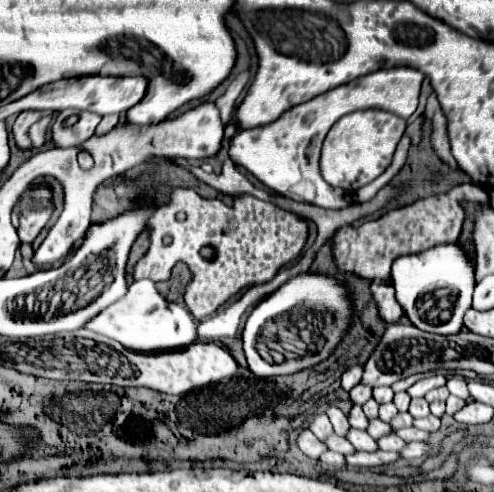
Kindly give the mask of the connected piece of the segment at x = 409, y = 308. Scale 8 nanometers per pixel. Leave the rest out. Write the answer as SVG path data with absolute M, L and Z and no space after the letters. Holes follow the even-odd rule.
M458 243L438 245L418 255L398 257L392 265L392 283L396 289L396 301L400 303L404 315L418 329L432 331L438 335L458 333L462 329L462 317L466 309L472 307L472 289L476 283L474 273L473 260ZM440 288L446 288L446 293L442 295L442 299L436 299L434 293ZM419 299L420 309L417 309L415 302Z

